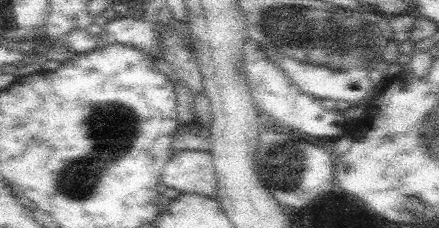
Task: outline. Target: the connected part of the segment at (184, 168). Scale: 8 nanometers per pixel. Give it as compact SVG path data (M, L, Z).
M182 150L166 162L162 183L179 192L196 192L210 198L218 196L218 181L211 151Z

